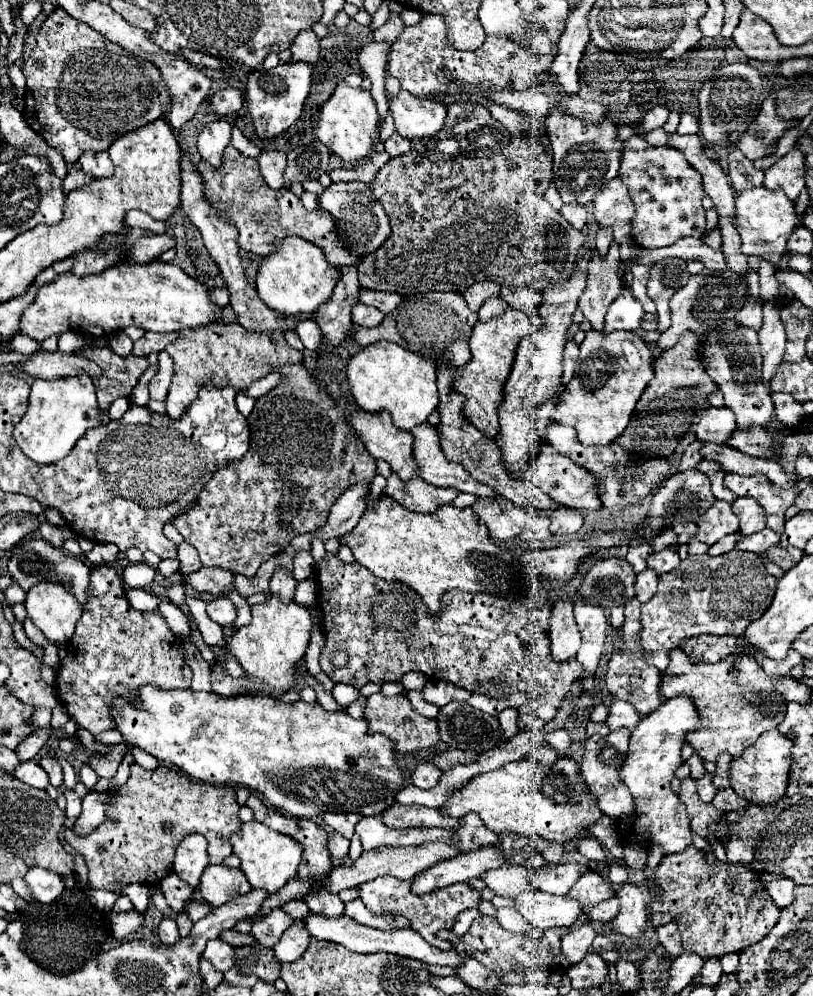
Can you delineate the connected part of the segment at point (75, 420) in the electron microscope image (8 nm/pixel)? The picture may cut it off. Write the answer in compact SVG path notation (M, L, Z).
M88 375L80 377L66 377L56 381L40 381L36 379L32 383L28 409L20 423L14 429L14 439L18 447L40 465L50 465L60 459L64 459L76 441L92 427L108 423L108 415L104 413L104 419L100 419L100 409L96 401L94 383Z

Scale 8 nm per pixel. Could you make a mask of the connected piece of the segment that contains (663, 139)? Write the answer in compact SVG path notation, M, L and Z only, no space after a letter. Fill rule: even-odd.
M654 129L654 131L650 131L650 133L644 133L642 137L644 137L650 145L664 145L664 143L668 143L670 133L666 133L664 129Z

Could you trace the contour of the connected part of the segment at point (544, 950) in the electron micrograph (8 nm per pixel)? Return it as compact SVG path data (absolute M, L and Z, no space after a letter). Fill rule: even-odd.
M478 917L476 921L472 921L470 929L460 937L460 939L466 939L460 941L454 949L456 951L468 951L472 953L474 959L480 959L480 963L488 969L492 969L494 973L508 973L512 971L514 965L524 965L524 967L536 967L536 965L544 965L544 967L550 967L552 965L552 959L560 953L560 939L562 935L566 935L566 927L554 927L554 929L548 929L544 931L544 937L540 939L532 939L530 935L526 933L512 933L512 931L506 931L500 927L500 923L494 919L494 917Z

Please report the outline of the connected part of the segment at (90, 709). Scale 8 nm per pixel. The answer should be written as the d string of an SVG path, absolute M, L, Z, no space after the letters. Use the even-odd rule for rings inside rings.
M112 567L90 571L88 601L76 623L74 635L66 645L66 659L56 671L54 689L68 715L90 733L112 729L112 697L132 697L140 685L156 681L160 689L190 687L192 669L184 661L182 641L168 629L162 615L154 609L140 613L124 597L120 575Z

